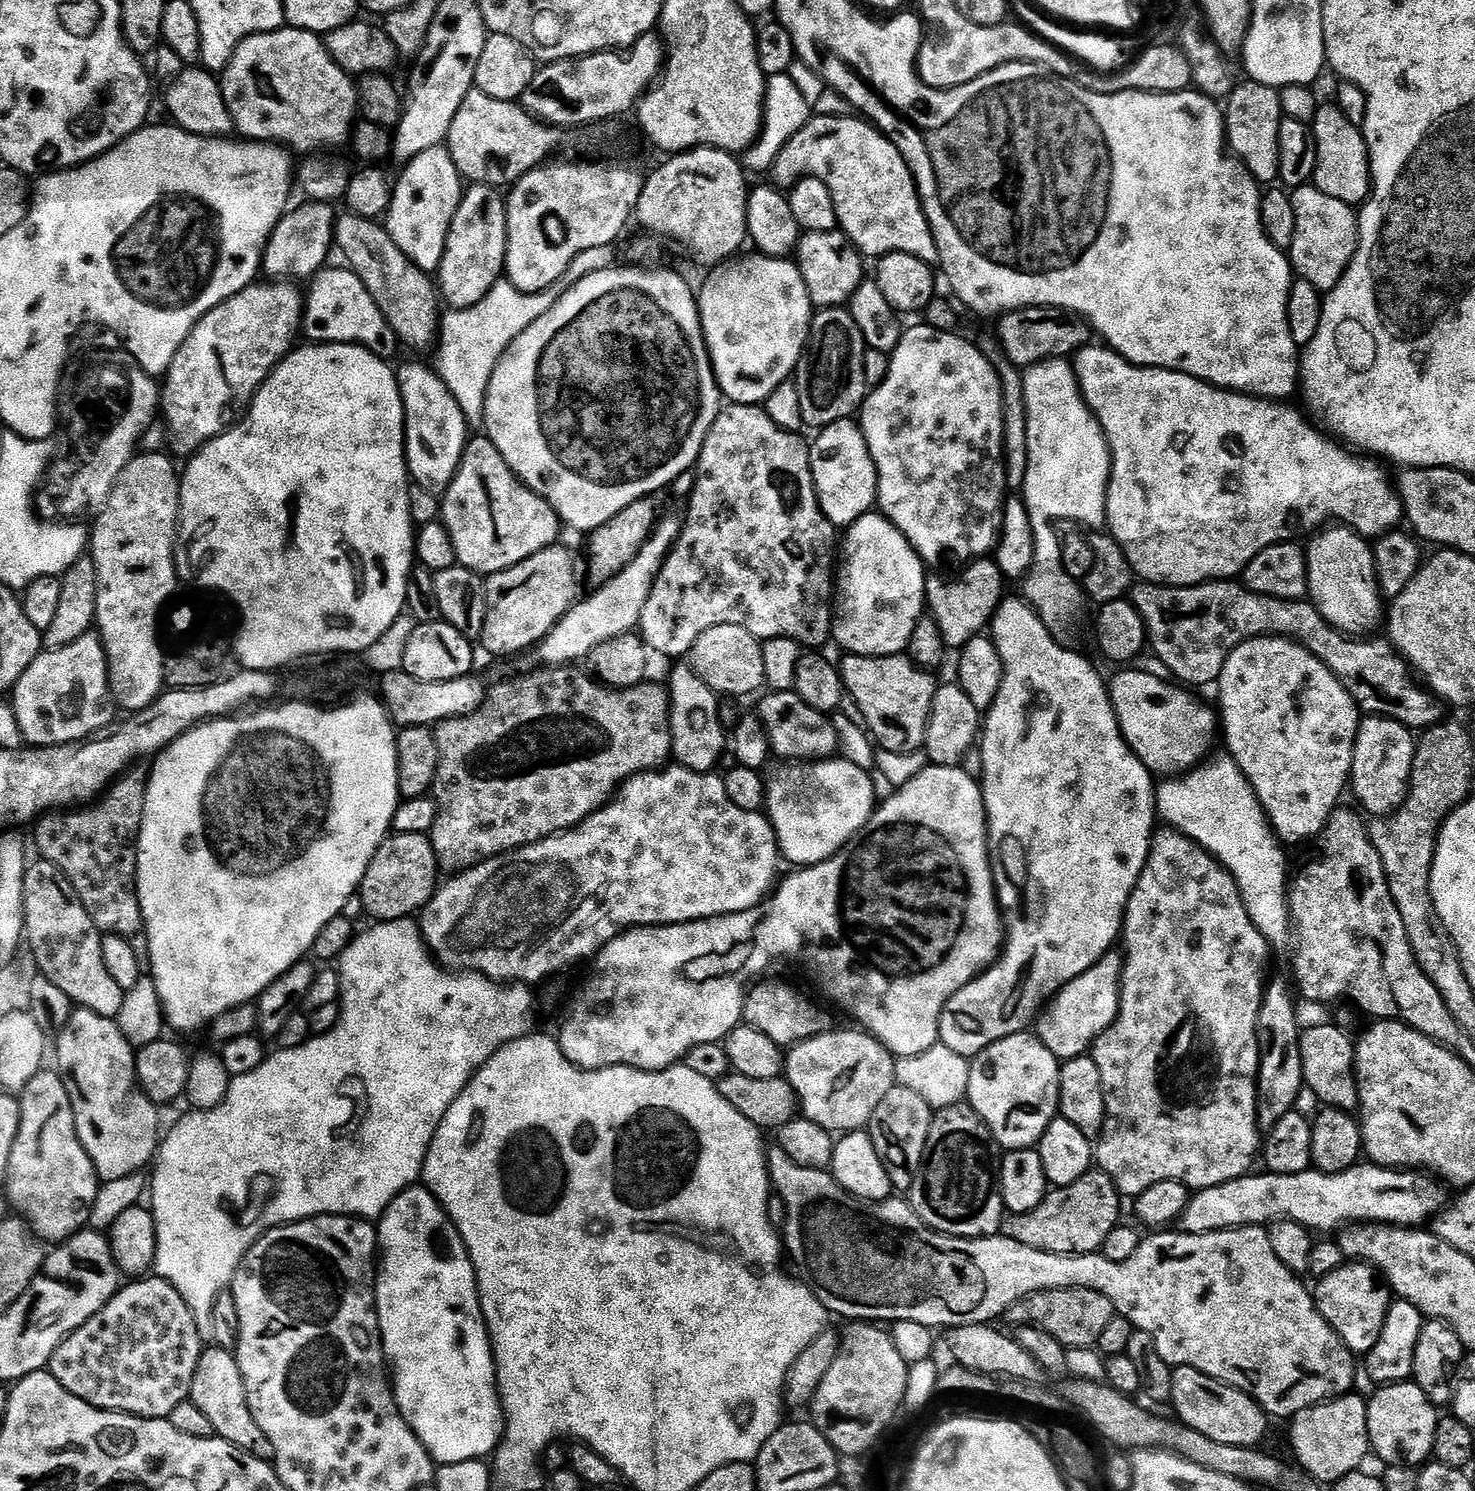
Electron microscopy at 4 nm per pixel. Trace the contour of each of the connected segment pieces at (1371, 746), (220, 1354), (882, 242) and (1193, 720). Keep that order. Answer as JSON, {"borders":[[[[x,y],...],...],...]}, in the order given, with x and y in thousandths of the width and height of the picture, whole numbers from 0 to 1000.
{"borders":[[[[938,479],[932,480],[928,483],[927,481],[923,482],[917,506],[915,529],[916,531],[919,531],[919,534],[922,536],[921,541],[925,545],[931,545],[929,547],[935,549],[946,545],[955,534],[955,524],[957,522],[960,496],[958,489],[953,486],[942,483]]],[[[142,903],[136,906],[134,919],[132,919],[129,938],[132,943],[134,943],[134,946],[137,946],[137,948],[140,948],[140,951],[145,956],[148,965],[167,973],[171,977],[174,977],[176,979],[186,980],[187,976],[186,970],[183,970],[183,964],[178,962],[178,956],[175,956],[175,954],[172,954],[172,948],[169,948],[164,919],[159,909],[155,905]]],[[[551,77],[548,83],[533,95],[522,113],[522,118],[532,127],[536,127],[546,118],[557,121],[564,131],[569,152],[586,172],[618,169],[621,164],[621,150],[627,150],[621,121],[601,91],[589,81],[578,78]]],[[[765,449],[757,450],[759,451],[755,456],[752,455],[751,460],[751,467],[755,471],[758,470],[757,481],[763,498],[767,501],[769,506],[782,518],[799,518],[805,516],[805,501],[816,491],[821,490],[821,479],[812,470],[808,469],[807,465],[805,465],[807,463],[805,461],[786,456],[776,451],[762,450]]]]}

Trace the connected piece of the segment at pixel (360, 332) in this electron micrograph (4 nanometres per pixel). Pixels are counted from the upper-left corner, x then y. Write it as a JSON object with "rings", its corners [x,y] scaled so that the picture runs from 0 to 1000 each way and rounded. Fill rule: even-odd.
{"rings":[[[220,178],[214,185],[211,186],[212,194],[207,196],[206,205],[205,225],[209,225],[209,229],[218,231],[243,231],[252,236],[254,233],[260,233],[260,225],[263,225],[263,217],[259,211],[259,208],[256,208],[251,195],[248,195],[247,190],[235,179],[225,179]]]}

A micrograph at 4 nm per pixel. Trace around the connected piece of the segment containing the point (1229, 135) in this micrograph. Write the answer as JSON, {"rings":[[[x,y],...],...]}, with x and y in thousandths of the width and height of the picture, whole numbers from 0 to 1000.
{"rings":[[[846,52],[844,56],[841,56],[836,60],[835,65],[833,67],[833,72],[831,70],[831,74],[828,78],[831,97],[835,104],[841,107],[849,119],[857,125],[864,124],[868,117],[866,87],[868,80],[867,61],[863,57],[851,52]]]}

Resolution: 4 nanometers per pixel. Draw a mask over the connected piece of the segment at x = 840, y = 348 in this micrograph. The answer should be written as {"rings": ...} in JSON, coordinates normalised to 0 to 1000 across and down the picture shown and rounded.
{"rings":[[[574,206],[557,207],[551,211],[545,238],[538,250],[546,285],[555,288],[569,282],[577,282],[582,277],[590,262],[585,250],[586,234],[584,221]]]}

